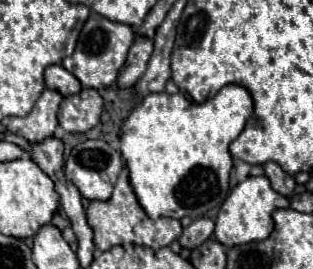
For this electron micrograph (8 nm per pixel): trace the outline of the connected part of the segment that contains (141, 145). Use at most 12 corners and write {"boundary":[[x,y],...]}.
{"boundary":[[240,85],[192,103],[150,93],[120,155],[148,217],[202,217],[228,195]]}

